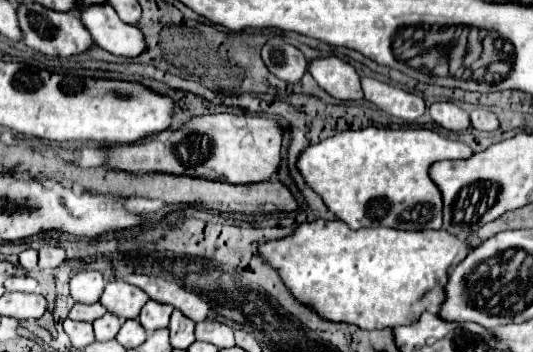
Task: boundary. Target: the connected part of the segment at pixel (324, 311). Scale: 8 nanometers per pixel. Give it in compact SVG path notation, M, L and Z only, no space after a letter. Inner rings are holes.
M314 220L314 222L304 222L296 228L294 234L290 236L284 236L284 238L276 238L276 240L268 240L268 242L262 242L258 244L258 256L262 258L262 262L266 262L272 270L278 272L280 280L284 282L284 286L290 290L290 294L300 302L300 304L306 304L306 308L310 308L312 312L316 312L322 320L328 320L328 322L336 322L336 324L354 324L362 330L382 330L382 328L394 328L394 326L402 326L402 324L414 324L414 320L418 320L418 316L422 312L436 312L438 306L442 304L442 296L444 296L444 290L442 286L446 284L446 270L452 266L452 264L458 264L458 260L462 260L462 256L466 256L468 252L468 246L466 242L458 240L456 236L450 236L448 232L444 230L426 230L426 232L402 232L402 230L394 230L394 228L384 228L384 226L378 226L378 228L362 228L362 230L350 230L342 220Z

